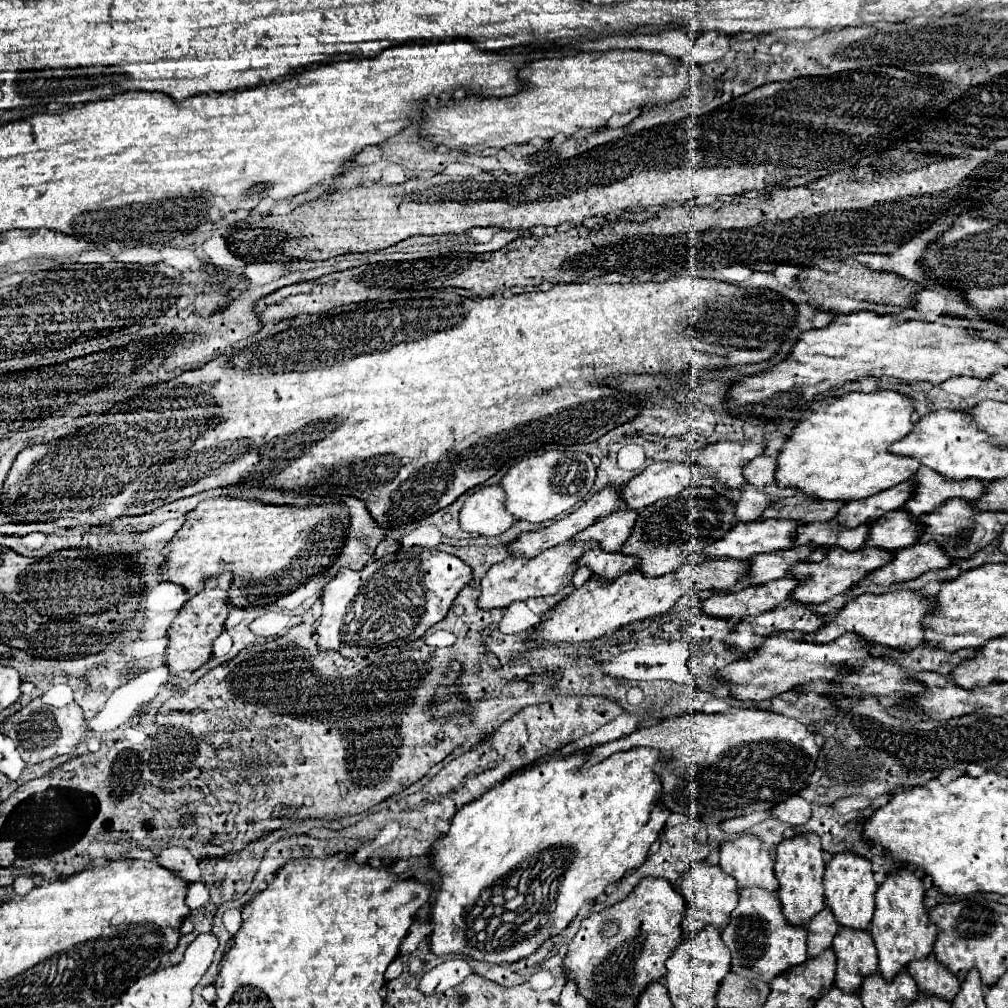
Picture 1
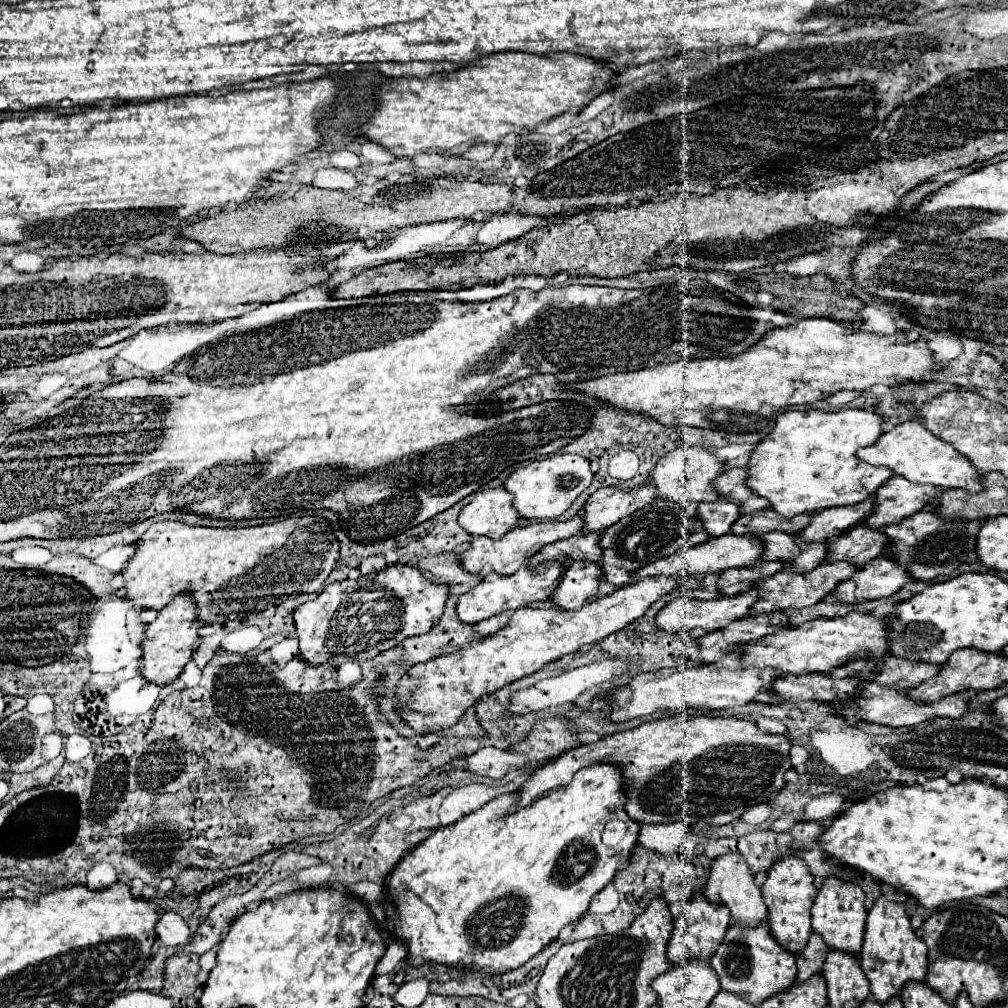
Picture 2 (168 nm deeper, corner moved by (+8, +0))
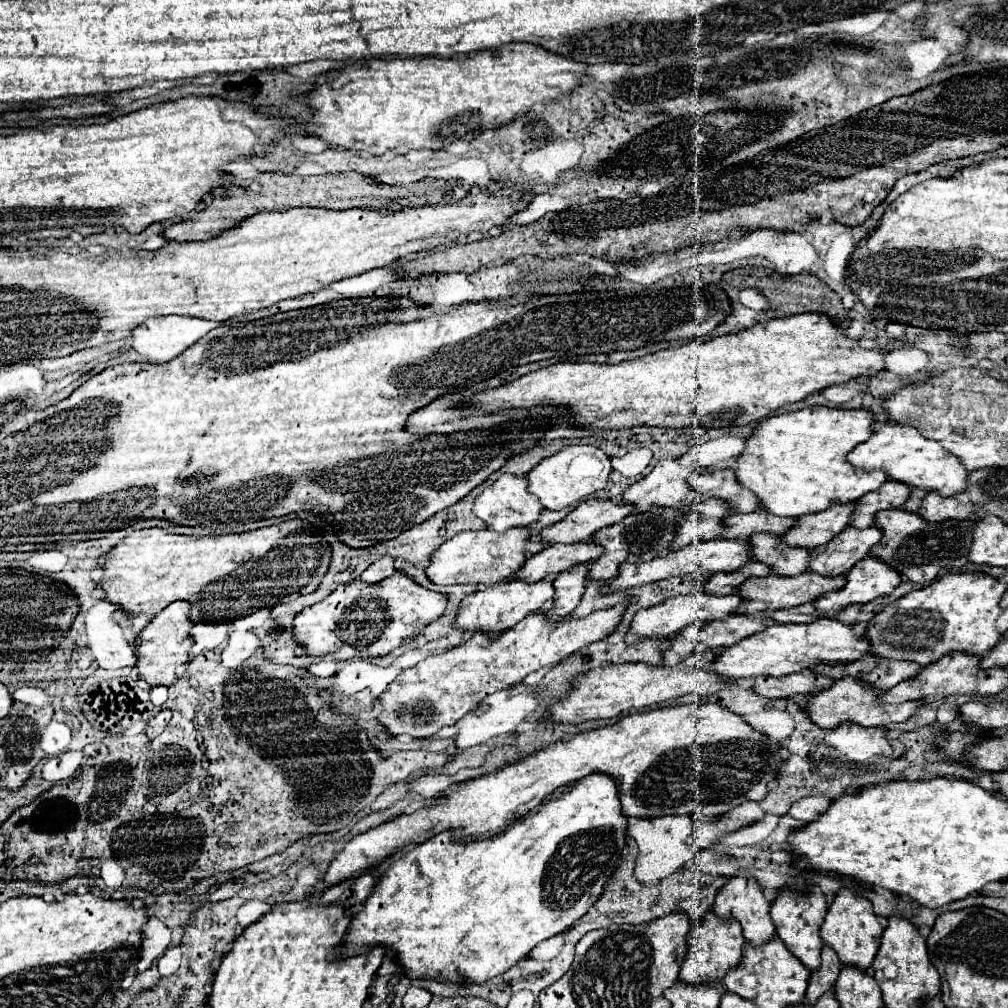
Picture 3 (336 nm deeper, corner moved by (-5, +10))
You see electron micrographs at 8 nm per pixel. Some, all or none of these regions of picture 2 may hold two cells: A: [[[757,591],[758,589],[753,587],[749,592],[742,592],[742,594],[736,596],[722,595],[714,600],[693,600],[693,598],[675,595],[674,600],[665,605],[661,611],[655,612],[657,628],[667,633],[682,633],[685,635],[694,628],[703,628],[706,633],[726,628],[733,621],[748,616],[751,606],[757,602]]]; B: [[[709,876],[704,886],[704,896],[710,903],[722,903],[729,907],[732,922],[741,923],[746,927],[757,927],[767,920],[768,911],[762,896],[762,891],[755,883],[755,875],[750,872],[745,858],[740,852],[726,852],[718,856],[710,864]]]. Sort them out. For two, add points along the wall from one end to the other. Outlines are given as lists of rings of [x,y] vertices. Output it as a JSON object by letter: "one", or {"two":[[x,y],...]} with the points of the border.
{"A":"one","B":"one"}

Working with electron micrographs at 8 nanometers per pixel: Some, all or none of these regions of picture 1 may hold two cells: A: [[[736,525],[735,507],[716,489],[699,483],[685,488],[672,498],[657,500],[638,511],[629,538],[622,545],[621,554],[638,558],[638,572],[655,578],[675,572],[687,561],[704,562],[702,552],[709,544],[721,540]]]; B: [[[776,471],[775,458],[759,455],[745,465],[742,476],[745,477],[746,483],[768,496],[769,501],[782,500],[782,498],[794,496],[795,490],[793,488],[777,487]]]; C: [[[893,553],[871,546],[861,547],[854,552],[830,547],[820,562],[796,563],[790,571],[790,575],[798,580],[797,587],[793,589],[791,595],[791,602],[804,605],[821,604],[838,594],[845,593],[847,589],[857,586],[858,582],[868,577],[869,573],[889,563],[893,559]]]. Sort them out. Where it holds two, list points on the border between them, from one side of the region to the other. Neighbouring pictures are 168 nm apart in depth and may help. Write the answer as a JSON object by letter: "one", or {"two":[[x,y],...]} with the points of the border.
{"A":"one","B":"one","C":"one"}

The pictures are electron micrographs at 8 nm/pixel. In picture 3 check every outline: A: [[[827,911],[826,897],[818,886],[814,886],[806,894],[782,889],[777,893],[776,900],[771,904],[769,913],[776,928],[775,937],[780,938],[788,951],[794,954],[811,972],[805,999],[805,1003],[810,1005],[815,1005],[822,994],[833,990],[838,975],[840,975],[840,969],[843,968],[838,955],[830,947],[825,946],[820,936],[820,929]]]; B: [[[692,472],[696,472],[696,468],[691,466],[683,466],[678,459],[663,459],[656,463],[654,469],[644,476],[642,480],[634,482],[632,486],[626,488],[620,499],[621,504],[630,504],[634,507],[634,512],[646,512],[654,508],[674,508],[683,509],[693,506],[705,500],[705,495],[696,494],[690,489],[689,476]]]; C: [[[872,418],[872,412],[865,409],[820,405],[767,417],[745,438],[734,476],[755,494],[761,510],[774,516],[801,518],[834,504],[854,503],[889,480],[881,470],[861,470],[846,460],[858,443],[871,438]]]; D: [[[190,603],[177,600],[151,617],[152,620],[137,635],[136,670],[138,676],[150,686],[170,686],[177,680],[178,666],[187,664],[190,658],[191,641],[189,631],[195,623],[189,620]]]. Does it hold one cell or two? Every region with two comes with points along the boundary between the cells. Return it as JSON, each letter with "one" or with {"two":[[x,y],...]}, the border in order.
{"A":{"two":[[824,944],[820,953],[820,965],[811,973]]},"B":"one","C":"one","D":"one"}

